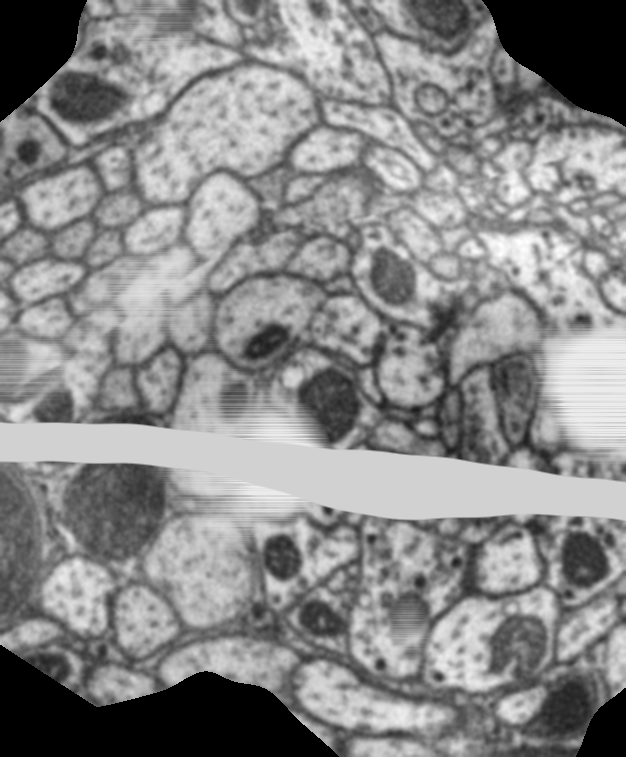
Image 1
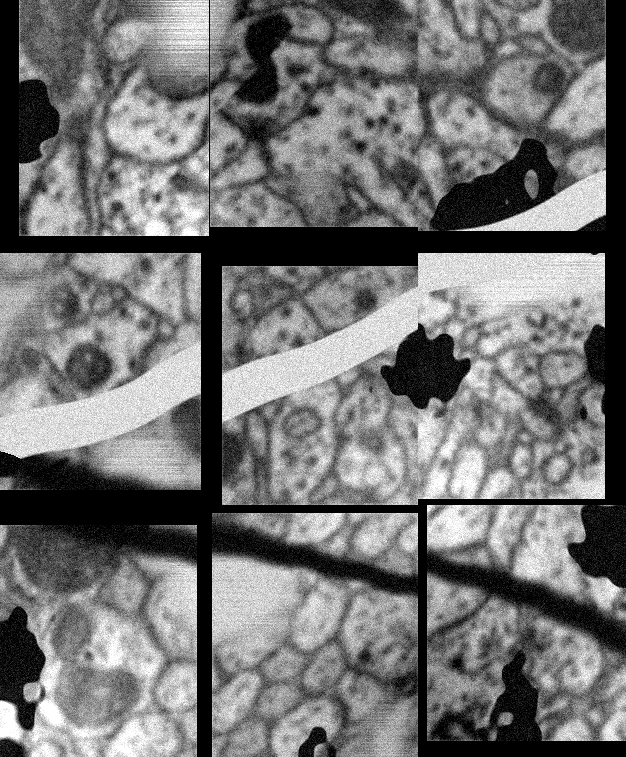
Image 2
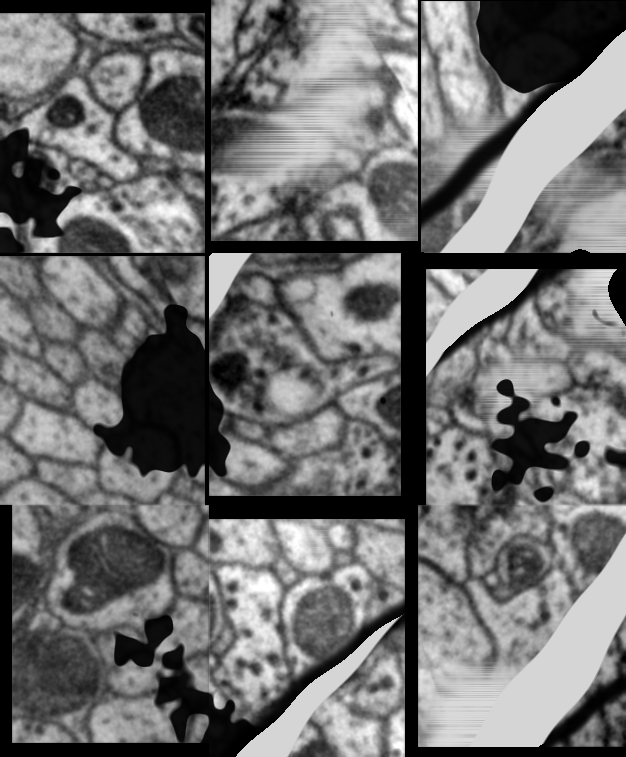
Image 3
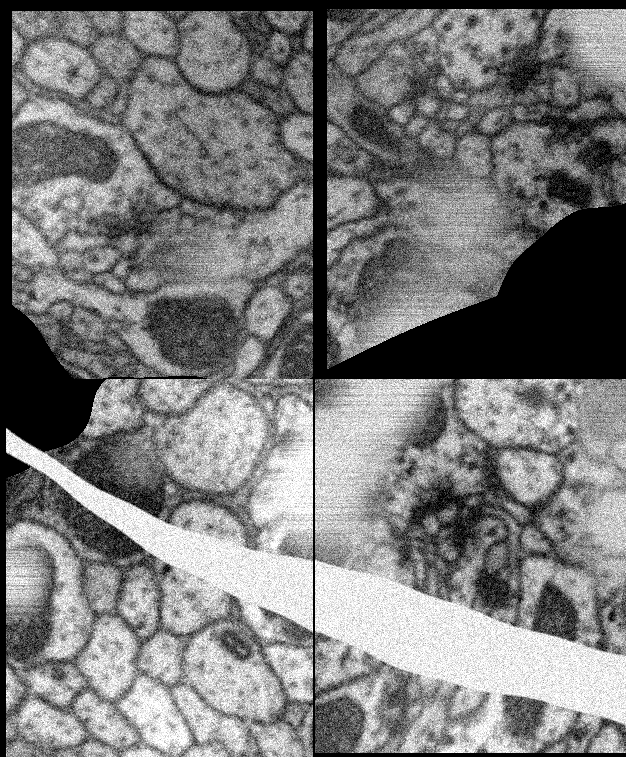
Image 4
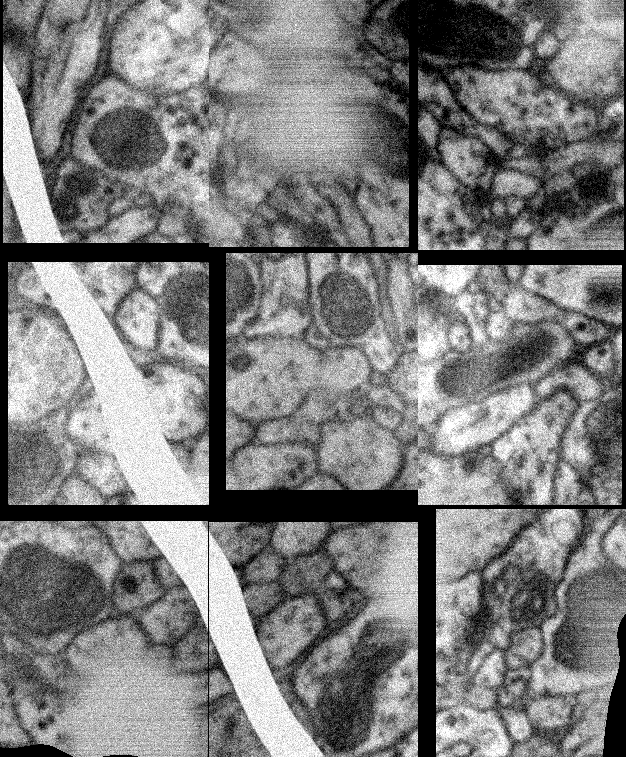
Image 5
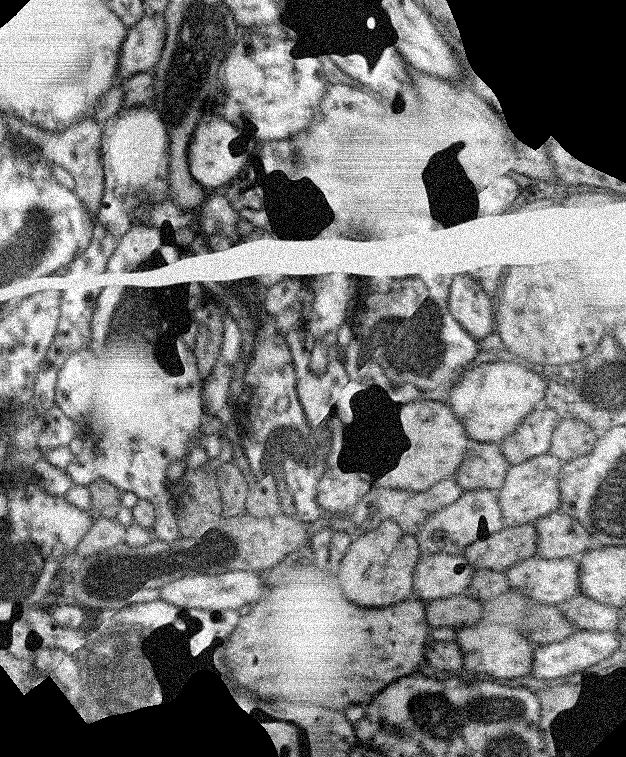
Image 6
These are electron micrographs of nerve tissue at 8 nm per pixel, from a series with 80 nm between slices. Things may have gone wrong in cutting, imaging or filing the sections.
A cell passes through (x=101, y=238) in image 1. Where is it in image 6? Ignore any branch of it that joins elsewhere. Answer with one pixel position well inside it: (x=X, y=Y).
(x=488, y=583)

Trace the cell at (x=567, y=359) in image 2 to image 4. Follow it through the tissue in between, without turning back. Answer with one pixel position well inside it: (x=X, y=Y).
(x=471, y=150)

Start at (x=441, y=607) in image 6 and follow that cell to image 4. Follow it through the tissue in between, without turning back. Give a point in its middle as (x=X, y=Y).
(x=116, y=56)

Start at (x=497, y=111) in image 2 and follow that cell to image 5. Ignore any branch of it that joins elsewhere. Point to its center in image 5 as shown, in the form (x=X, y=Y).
(x=585, y=66)

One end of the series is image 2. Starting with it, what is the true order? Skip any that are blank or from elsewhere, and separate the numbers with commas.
2, 1, 3, 4, 5, 6

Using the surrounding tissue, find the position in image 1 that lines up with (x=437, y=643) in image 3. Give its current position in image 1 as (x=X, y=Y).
(x=270, y=108)

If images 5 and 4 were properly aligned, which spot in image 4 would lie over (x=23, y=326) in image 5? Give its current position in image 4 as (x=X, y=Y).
(x=251, y=420)

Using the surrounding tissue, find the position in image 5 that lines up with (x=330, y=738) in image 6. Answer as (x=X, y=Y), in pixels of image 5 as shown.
(x=506, y=594)

